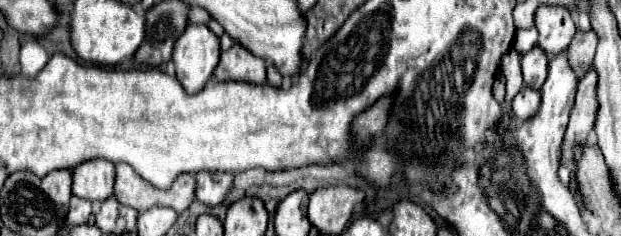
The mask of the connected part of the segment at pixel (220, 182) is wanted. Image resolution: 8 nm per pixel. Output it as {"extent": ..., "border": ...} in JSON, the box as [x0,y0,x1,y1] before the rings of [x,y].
{"extent":[195,171,233,205],"border":[[[199,171],[195,175],[197,179],[197,191],[195,191],[195,199],[205,203],[205,205],[219,205],[233,183],[233,175],[231,173],[211,173],[211,171]]]}

